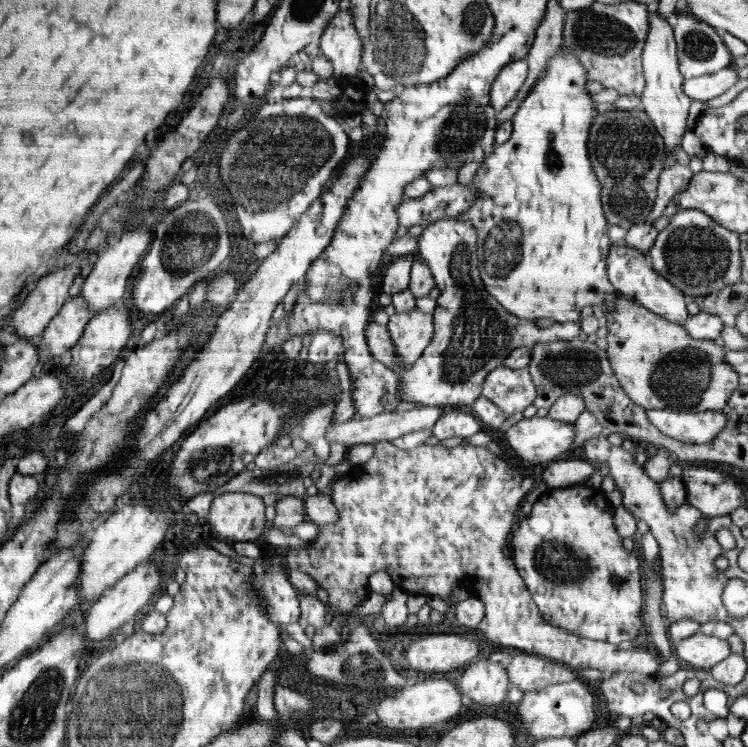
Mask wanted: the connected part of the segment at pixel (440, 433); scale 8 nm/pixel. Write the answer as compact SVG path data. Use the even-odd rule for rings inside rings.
M456 408L444 409L443 416L431 430L439 441L452 437L468 439L482 431L480 422L474 416L459 412Z

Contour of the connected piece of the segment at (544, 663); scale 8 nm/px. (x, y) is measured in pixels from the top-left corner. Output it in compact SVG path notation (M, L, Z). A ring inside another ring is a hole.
M524 652L514 655L506 670L511 686L522 691L539 691L550 684L560 685L576 678L566 664Z

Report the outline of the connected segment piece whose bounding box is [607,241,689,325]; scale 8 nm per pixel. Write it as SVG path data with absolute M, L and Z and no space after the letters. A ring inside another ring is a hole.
M624 241L622 244L612 245L607 262L607 274L619 294L624 294L630 300L636 300L646 310L652 310L654 314L664 317L672 324L684 324L689 314L686 310L683 292L652 268L647 253L626 245L626 241Z

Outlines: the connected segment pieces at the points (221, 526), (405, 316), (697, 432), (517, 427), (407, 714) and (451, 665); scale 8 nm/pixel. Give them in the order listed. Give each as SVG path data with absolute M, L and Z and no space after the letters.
M214 494L208 522L221 539L230 543L256 540L266 528L264 502L255 494Z
M417 309L412 310L412 312L402 310L400 313L394 313L389 316L387 329L392 338L392 342L394 342L396 354L404 358L402 362L406 366L411 367L424 354L424 350L426 350L426 347L432 340L434 334L433 316Z
M646 410L652 426L665 436L685 444L698 445L711 442L730 421L722 411L678 413L668 410Z
M550 418L520 420L513 426L507 426L503 432L503 441L519 459L532 465L558 460L562 453L572 447L574 425L563 424Z
M424 680L424 682L414 682L404 690L398 690L392 698L382 700L374 714L378 720L374 721L382 728L392 728L392 730L408 730L408 728L426 728L436 722L446 722L454 718L460 712L468 712L469 703L465 697L460 694L458 684L452 684L444 680Z
M431 634L410 642L404 652L406 664L422 672L448 672L472 660L480 646L458 634Z

